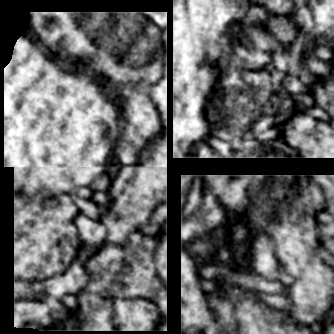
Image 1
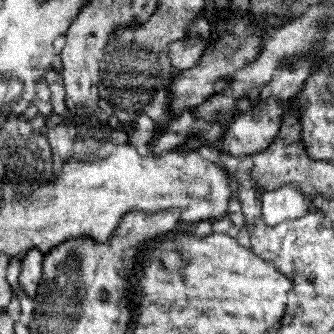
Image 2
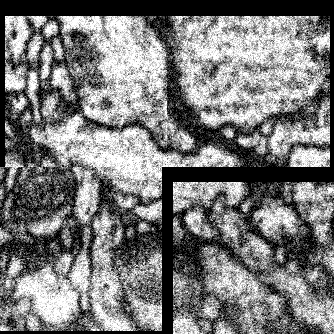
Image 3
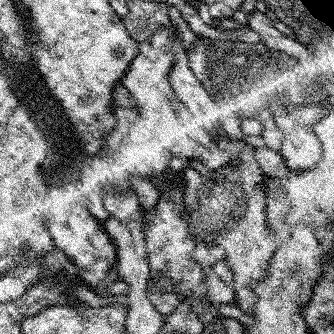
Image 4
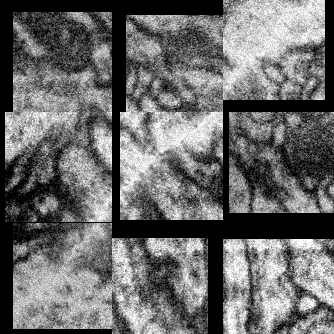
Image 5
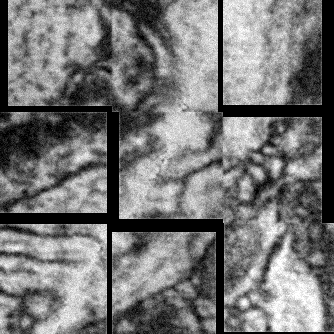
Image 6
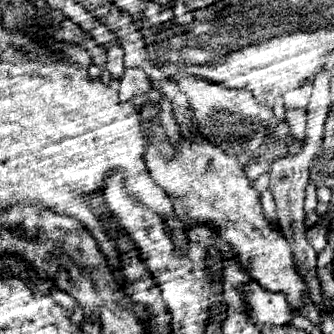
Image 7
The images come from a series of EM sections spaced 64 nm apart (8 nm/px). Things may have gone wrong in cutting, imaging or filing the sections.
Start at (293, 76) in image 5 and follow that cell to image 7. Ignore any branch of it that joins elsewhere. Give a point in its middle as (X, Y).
(298, 99)

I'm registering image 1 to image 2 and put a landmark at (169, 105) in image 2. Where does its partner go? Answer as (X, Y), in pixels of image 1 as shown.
(234, 206)

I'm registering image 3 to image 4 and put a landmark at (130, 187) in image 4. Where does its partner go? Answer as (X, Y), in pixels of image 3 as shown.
(195, 201)

